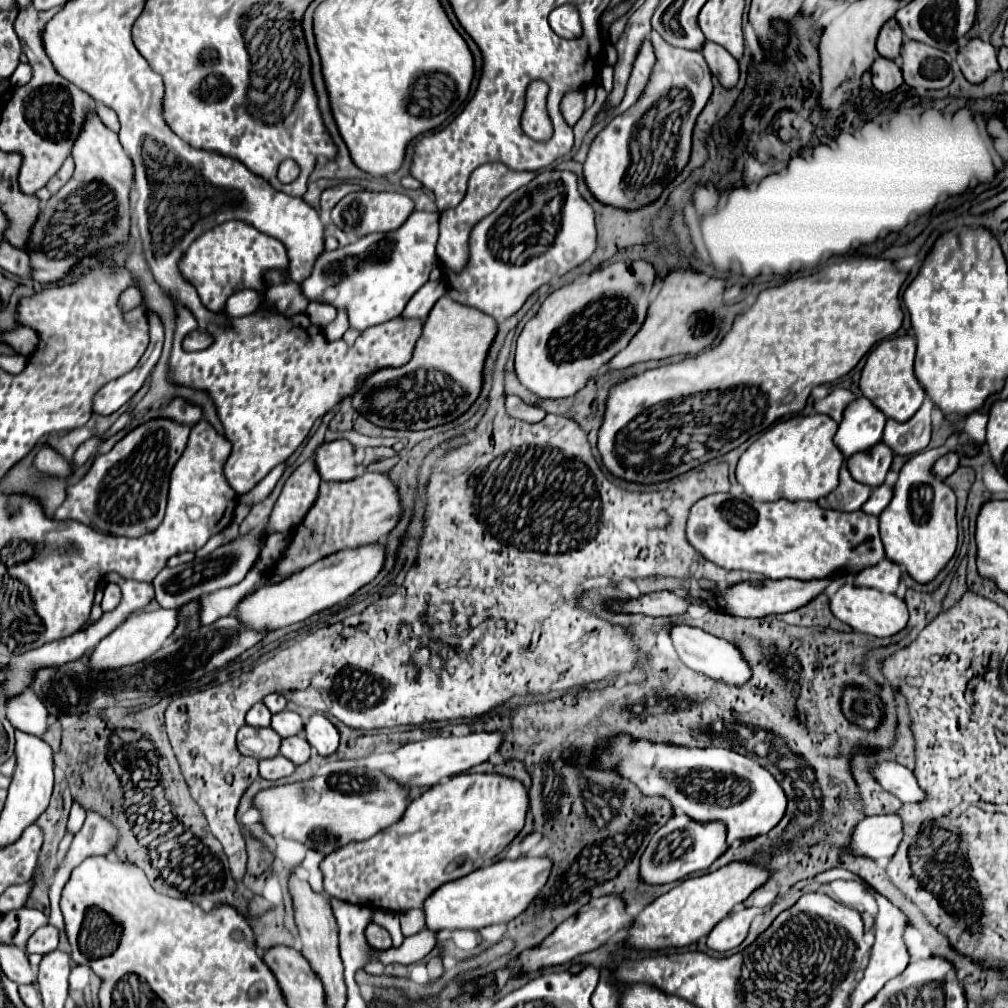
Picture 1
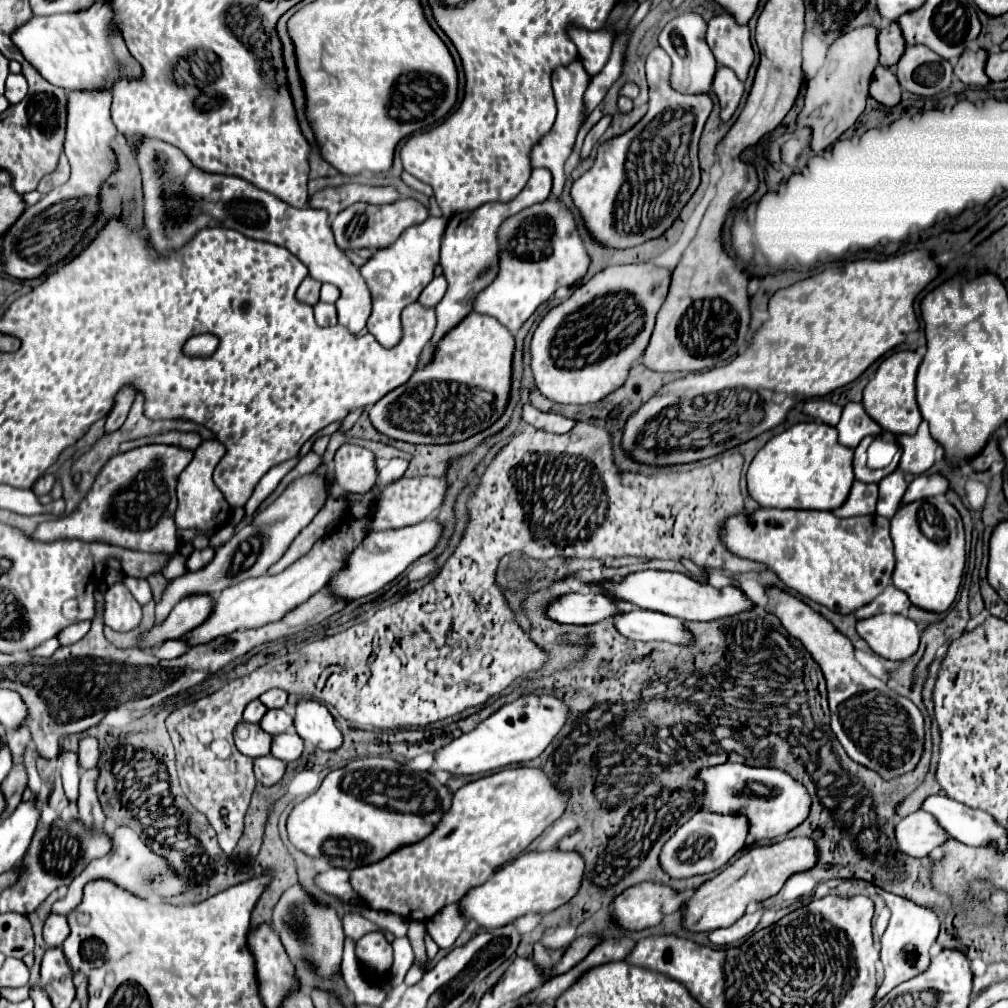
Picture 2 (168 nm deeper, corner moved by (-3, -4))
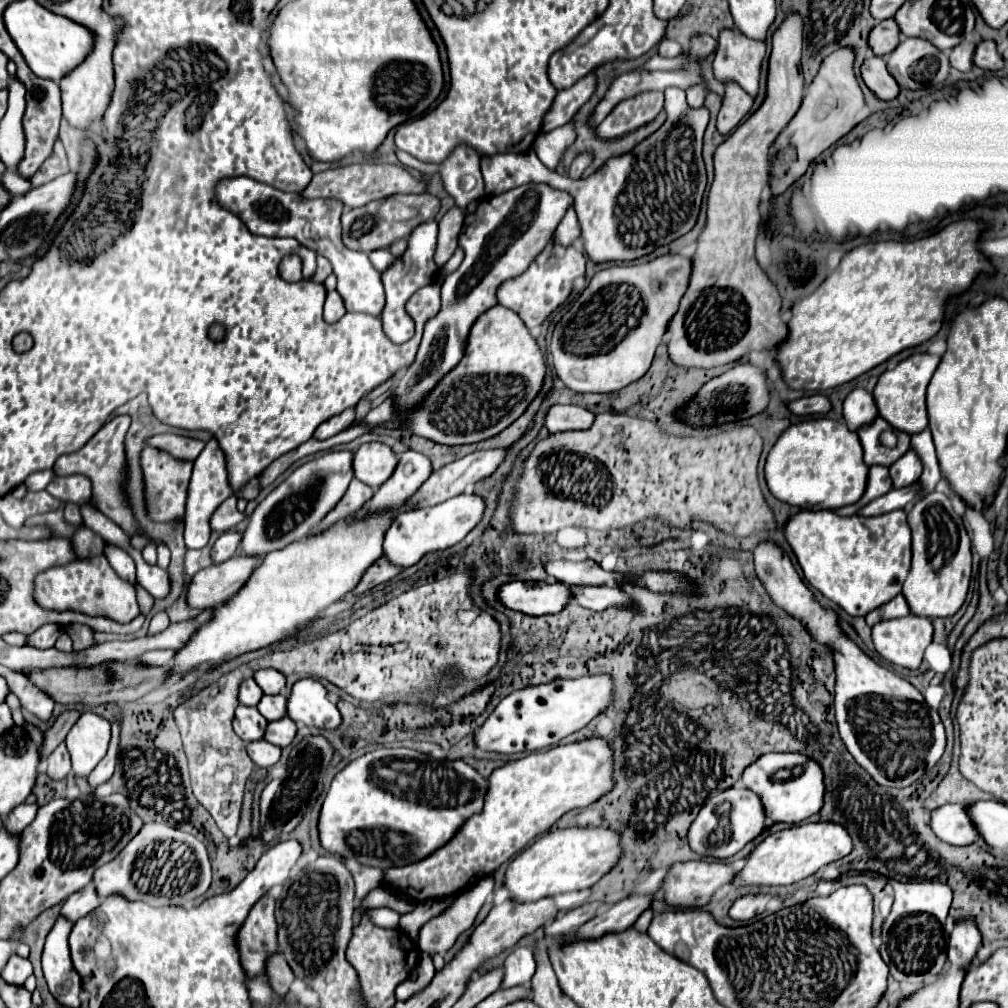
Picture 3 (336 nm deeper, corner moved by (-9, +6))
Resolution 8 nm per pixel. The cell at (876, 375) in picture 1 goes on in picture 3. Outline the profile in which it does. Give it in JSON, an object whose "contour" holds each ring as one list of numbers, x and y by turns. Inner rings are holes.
{"contour":[[914,354,900,362,894,370,888,370,880,376,876,388,874,388,874,400,878,406,880,416,892,424,892,428,906,432,906,434,918,434,928,428,928,414,926,414,926,386,936,372,940,364,940,356,934,354]]}

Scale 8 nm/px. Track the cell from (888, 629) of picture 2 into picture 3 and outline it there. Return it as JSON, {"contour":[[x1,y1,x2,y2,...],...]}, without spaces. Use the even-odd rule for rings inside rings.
{"contour":[[904,616,904,618,894,618,894,620,884,620,878,622,872,628,872,640,874,640,874,648,876,652,888,660,890,664,908,668,908,670,916,670,922,664,924,658,924,650,928,648,928,644,932,642,932,622,928,618,922,616]]}

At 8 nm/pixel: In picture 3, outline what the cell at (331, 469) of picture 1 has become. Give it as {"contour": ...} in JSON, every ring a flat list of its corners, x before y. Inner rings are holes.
{"contour":[[382,442,362,444,354,452,354,476,372,488,382,486,392,476,396,466,398,456]]}

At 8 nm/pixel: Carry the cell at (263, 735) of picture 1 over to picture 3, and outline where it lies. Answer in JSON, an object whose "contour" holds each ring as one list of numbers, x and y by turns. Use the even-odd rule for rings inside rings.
{"contour":[[240,704,236,708,232,728,244,742,254,742,254,740,262,740,266,724,268,724,266,718,254,706,242,706]]}

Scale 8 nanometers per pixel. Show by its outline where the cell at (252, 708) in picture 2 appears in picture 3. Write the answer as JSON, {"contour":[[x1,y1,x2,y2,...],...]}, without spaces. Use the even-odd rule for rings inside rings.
{"contour":[[252,678,242,680,242,684,240,684,240,688,238,688,238,700,240,700,240,704,244,704,244,706,256,706,258,700,262,698,262,694,264,694,264,692,258,688,258,684,256,684]]}

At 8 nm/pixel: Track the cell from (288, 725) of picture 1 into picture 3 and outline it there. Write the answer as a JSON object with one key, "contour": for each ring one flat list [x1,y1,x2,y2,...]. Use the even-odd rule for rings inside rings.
{"contour":[[276,694,276,696,262,696,262,700,258,702,258,712,266,718,266,720,278,720,282,716,286,716,286,696]]}

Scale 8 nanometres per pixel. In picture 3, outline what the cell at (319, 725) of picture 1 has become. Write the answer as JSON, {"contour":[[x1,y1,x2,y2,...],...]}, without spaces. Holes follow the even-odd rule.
{"contour":[[302,678,294,682,292,692,288,696,286,712,294,722,318,728,338,728,342,718,326,696,326,688,312,678]]}

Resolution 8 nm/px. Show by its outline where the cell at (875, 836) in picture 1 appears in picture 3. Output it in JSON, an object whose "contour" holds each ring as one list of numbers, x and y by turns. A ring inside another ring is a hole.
{"contour":[[946,804,932,810,932,830,940,840,954,846,968,846,978,838,978,828,974,828,964,804]]}

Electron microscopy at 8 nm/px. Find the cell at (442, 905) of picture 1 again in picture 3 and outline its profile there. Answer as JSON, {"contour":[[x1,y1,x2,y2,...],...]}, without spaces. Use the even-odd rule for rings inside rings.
{"contour":[[608,826,558,828,544,834,522,854,518,854,508,866,504,880,512,900,534,902,540,898,594,886,602,876,606,876,606,872,610,872,610,868,614,868,614,864,618,864,620,858,622,844,614,828]]}

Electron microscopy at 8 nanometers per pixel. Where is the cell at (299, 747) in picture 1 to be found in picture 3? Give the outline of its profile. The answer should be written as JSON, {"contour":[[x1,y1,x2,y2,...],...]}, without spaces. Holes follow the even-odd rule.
{"contour":[[284,716,280,720,268,722,266,736,264,738,270,744,276,744,276,746,282,746,284,748,284,746,288,746,294,740,294,736,296,736,296,724,288,716]]}

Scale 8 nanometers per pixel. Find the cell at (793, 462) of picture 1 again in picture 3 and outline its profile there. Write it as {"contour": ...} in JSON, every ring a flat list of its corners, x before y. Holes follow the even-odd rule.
{"contour":[[812,418,790,426,770,450,764,472,770,492,798,508,836,510,854,504,862,498,868,482,858,434,830,418]]}

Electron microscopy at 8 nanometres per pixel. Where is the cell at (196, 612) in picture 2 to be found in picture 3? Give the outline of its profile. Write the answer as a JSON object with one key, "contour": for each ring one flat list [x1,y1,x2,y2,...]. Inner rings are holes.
{"contour":[[232,556,222,564,200,570,188,586,188,604,192,608,214,608,228,600,246,584,256,568,256,556]]}

